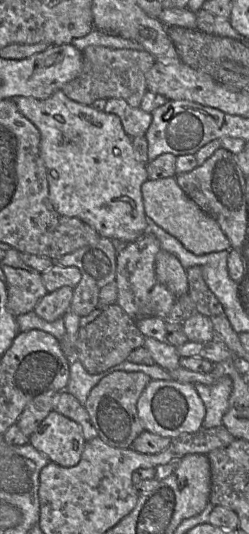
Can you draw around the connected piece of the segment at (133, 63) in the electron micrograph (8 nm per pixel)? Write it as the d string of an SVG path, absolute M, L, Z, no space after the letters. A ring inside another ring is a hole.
M88 46L82 51L81 73L62 87L63 93L71 100L83 105L99 99L124 99L131 107L138 108L148 91L146 74L155 64L155 58L144 50L112 49L103 46Z

